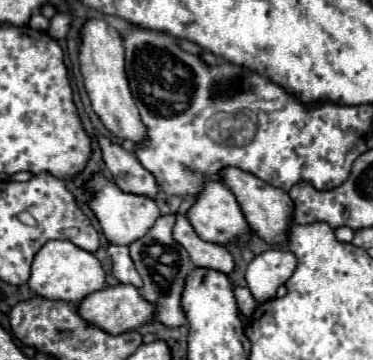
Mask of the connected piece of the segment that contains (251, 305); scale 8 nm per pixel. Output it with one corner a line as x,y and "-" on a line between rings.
235,286
233,292
235,292
235,300
237,300
237,306
239,306
241,314
243,314
245,318
249,318
249,316
253,314
255,306
257,306
257,302
255,302
253,296
251,296
251,292
249,292
247,288
241,288
241,286

